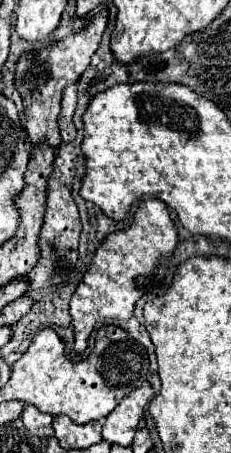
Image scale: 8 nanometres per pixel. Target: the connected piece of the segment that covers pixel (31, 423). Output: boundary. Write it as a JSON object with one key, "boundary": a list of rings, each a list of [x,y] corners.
{"boundary":[[[26,405],[24,413],[22,413],[24,427],[36,437],[52,437],[54,435],[52,419],[54,419],[52,415],[46,415],[46,413],[38,411],[34,405]]]}

